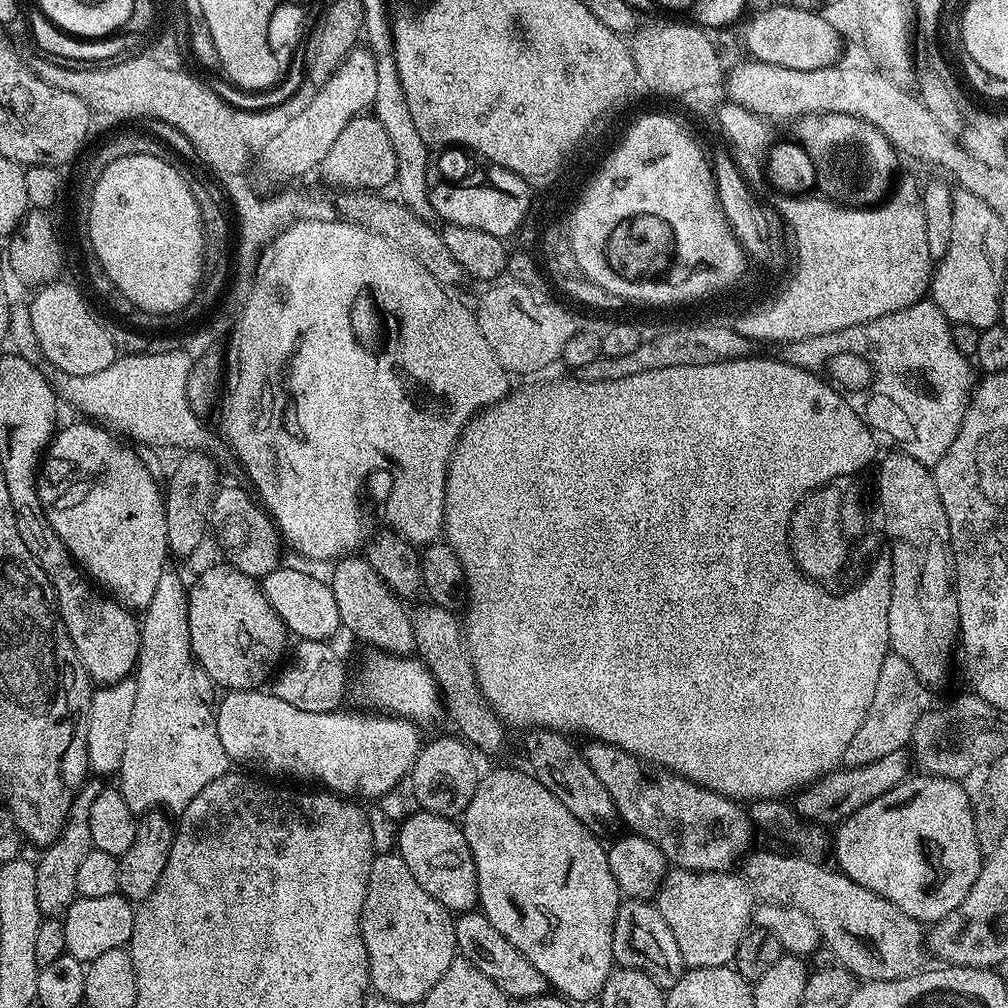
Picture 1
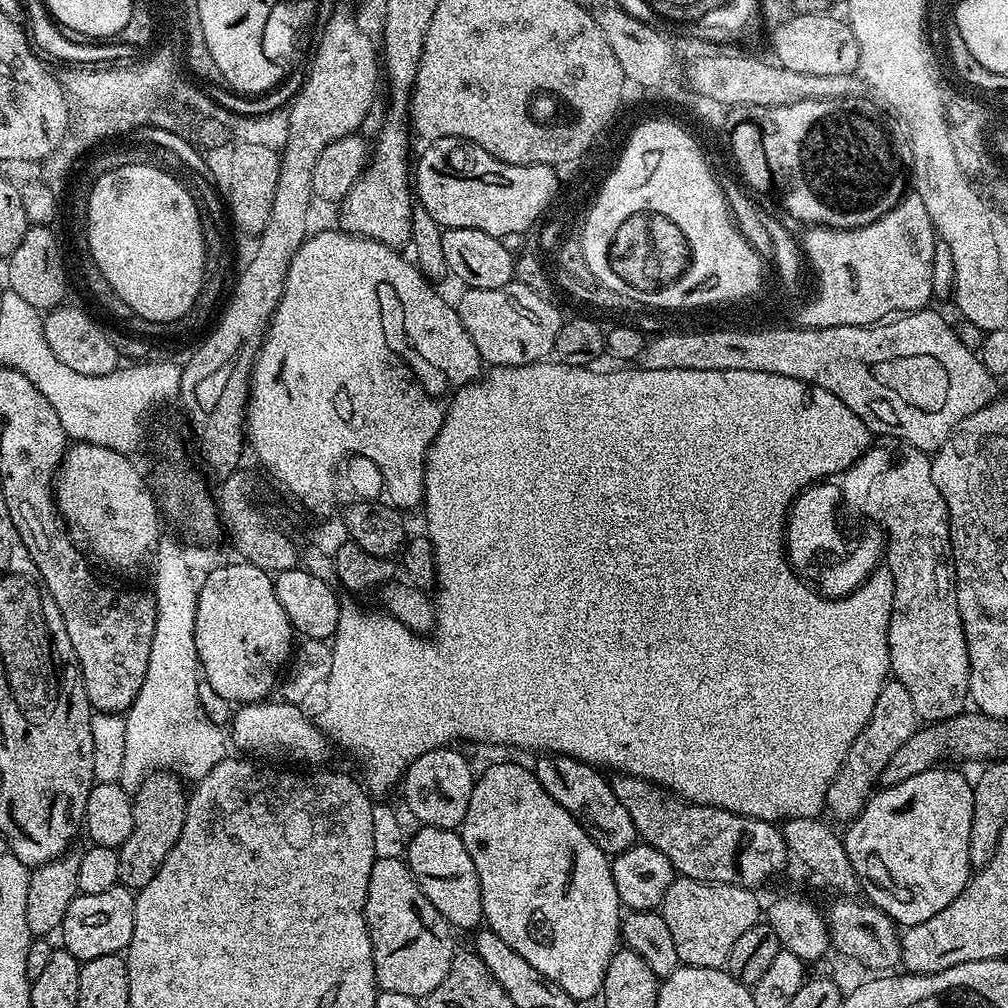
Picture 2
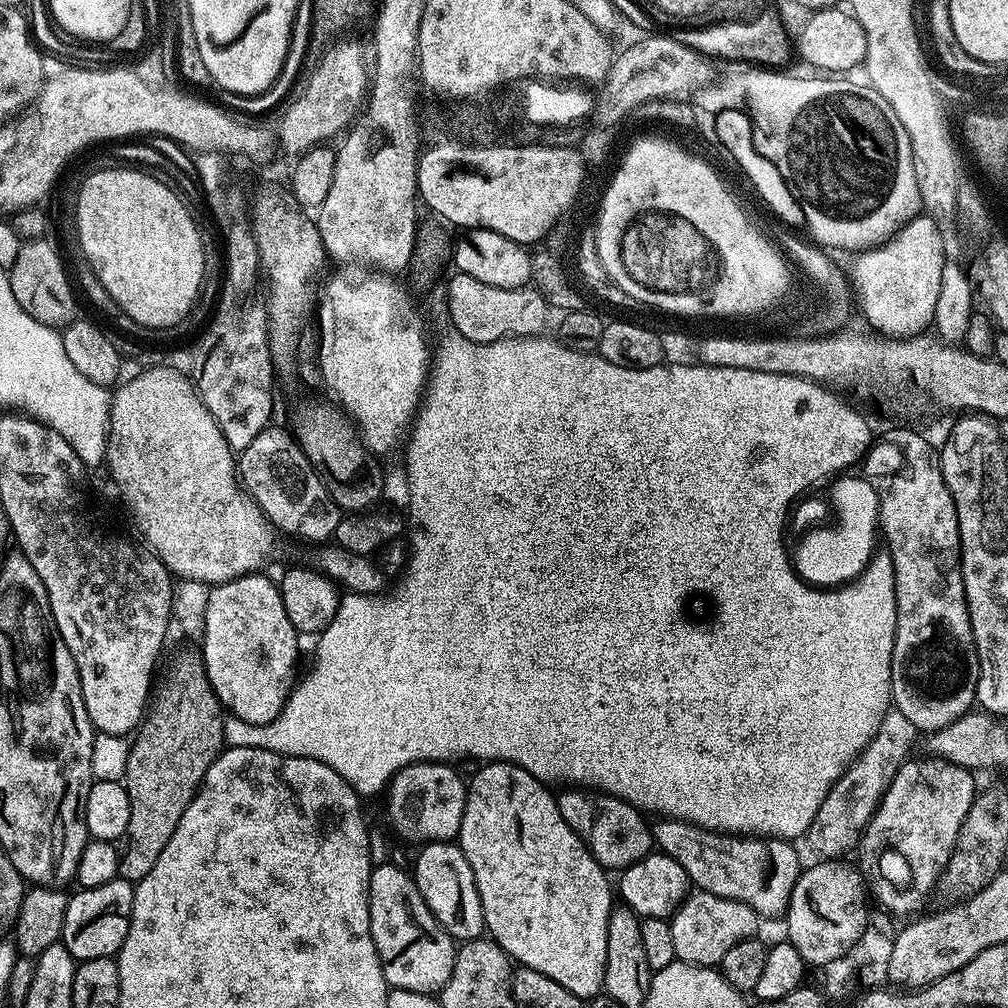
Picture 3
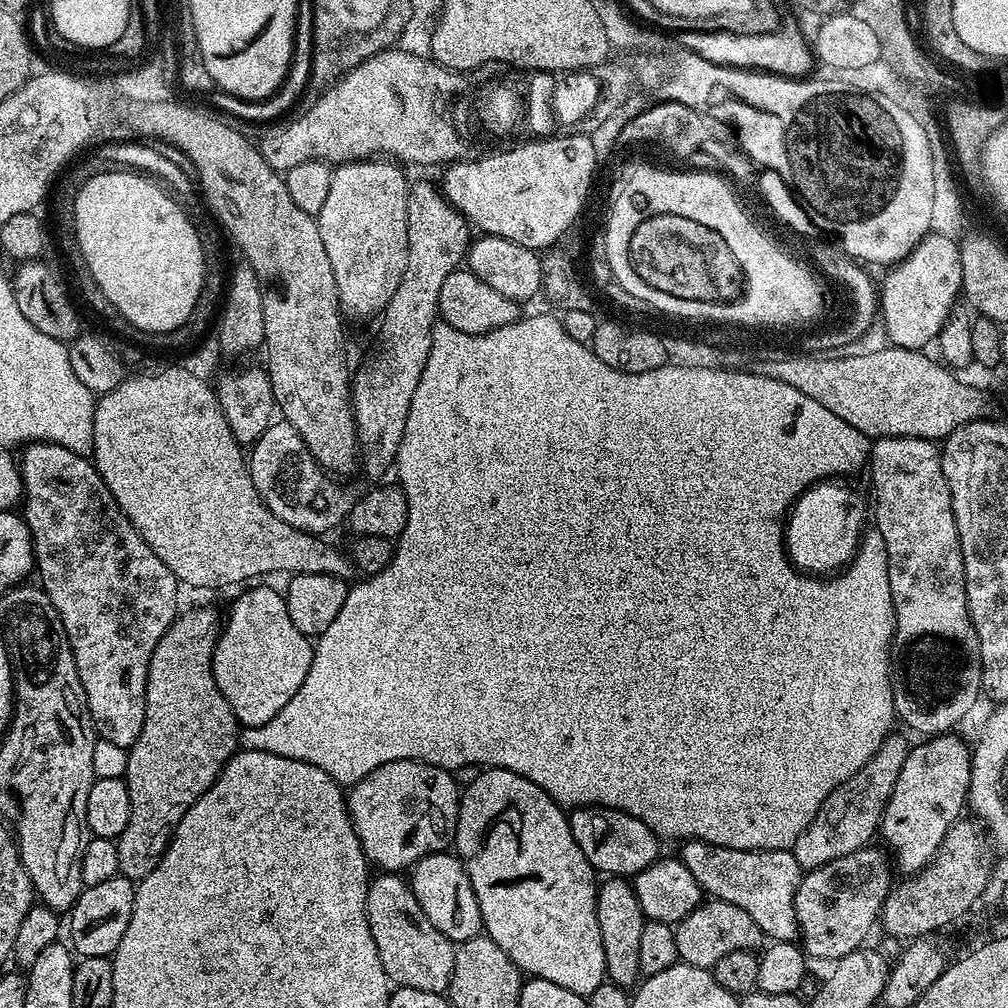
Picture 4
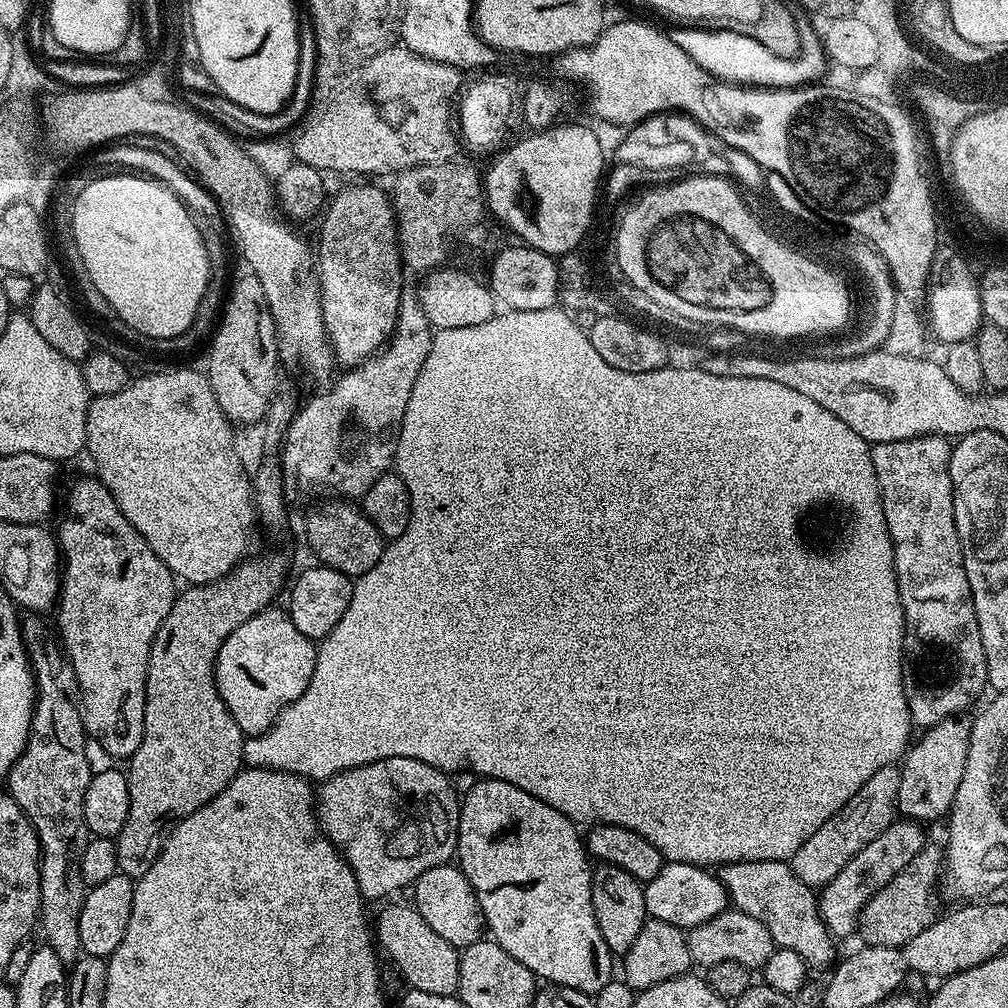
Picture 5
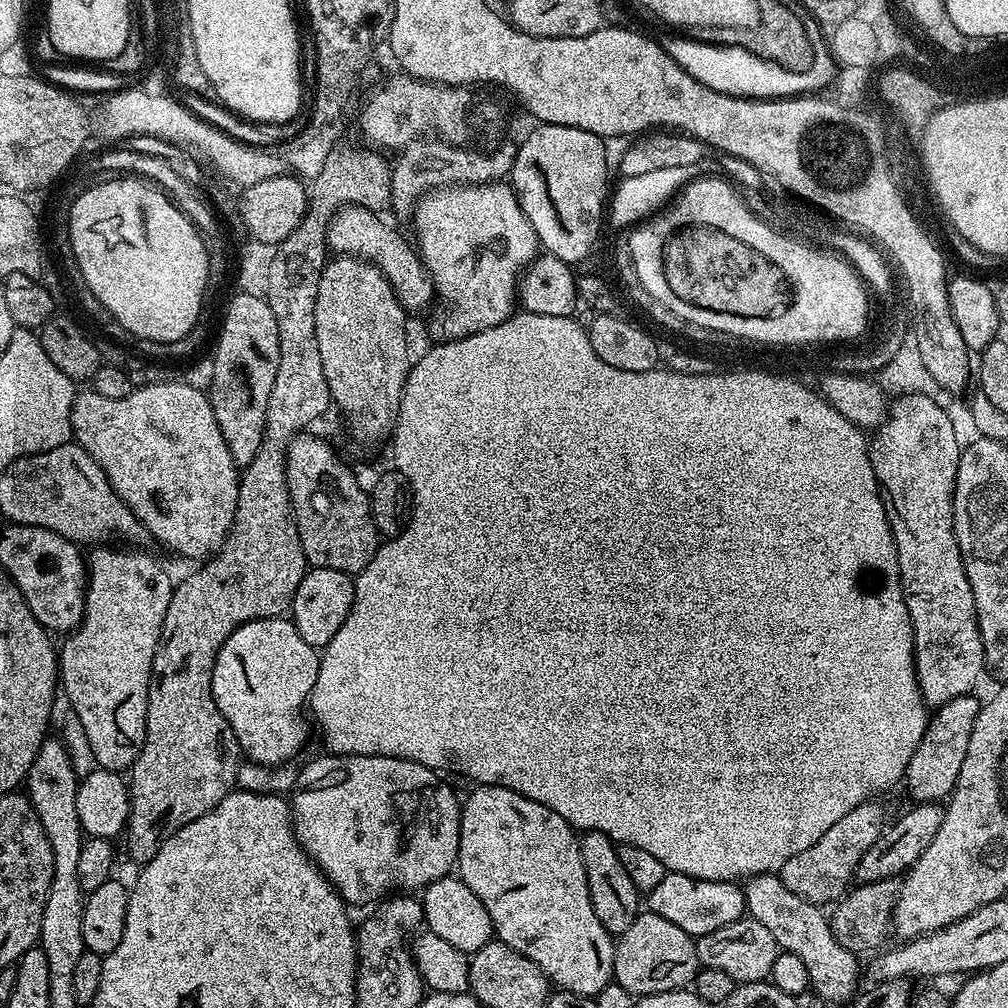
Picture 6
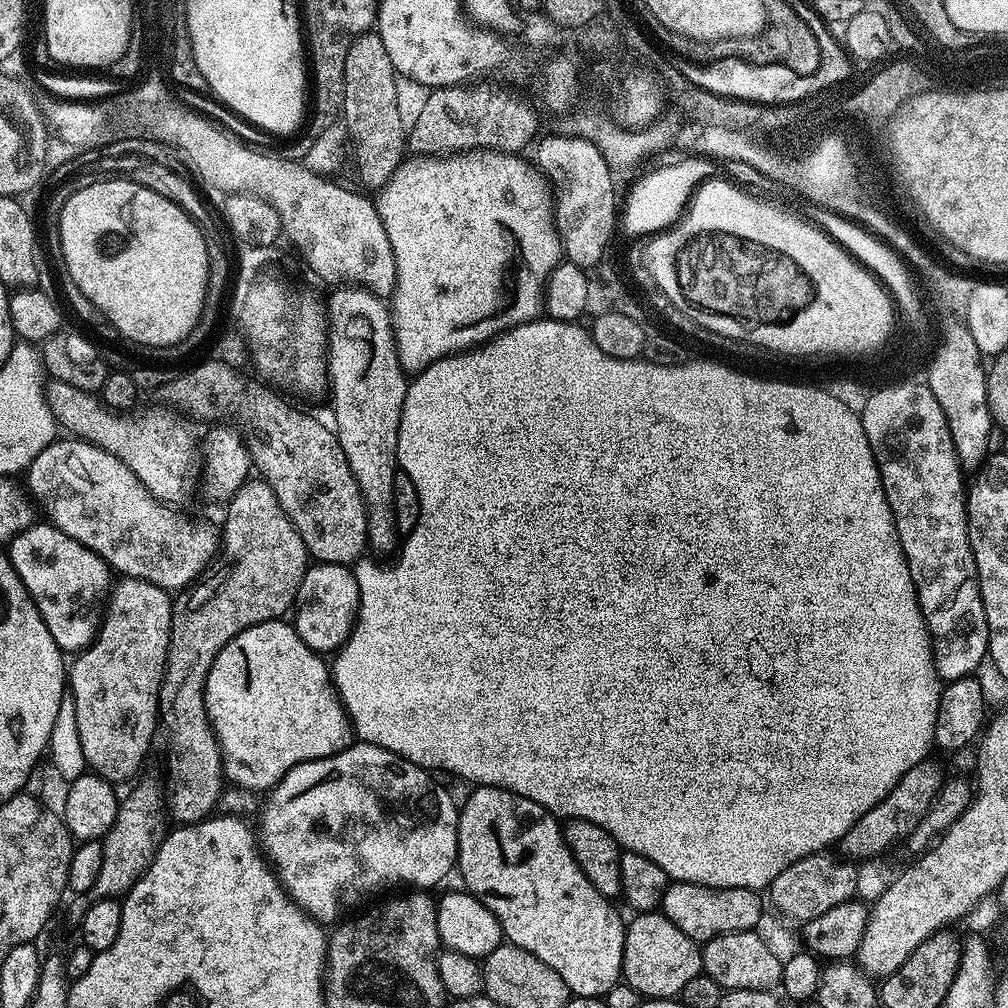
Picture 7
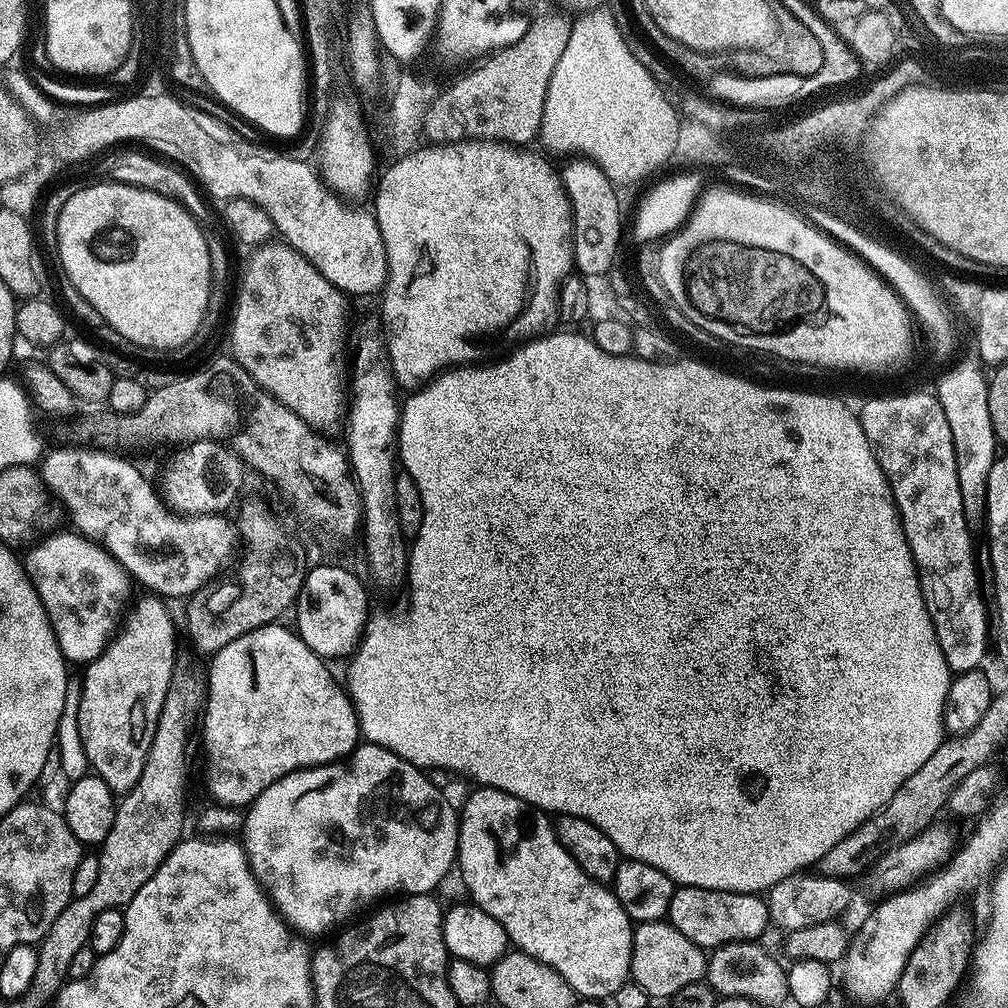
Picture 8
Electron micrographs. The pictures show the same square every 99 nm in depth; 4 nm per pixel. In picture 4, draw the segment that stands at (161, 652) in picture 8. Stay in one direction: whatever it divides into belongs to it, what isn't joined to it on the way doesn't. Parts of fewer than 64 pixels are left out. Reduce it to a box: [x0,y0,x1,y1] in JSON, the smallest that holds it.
[18,444,178,749]

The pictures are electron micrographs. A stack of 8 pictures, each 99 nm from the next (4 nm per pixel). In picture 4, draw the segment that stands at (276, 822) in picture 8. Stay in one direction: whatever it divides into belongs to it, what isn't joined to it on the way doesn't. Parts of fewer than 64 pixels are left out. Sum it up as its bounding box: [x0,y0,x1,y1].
[346,760,461,874]

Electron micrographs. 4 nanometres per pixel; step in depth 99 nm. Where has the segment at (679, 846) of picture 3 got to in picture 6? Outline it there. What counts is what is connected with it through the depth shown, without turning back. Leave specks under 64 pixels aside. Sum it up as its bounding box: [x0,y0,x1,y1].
[743,874,860,1005]

